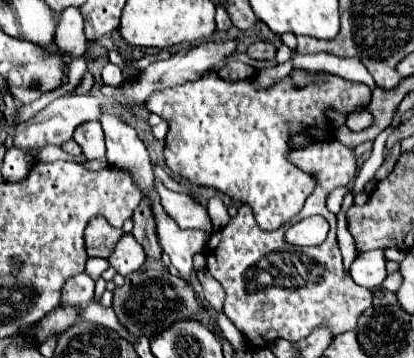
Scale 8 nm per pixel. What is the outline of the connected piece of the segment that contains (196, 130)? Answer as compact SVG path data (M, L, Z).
M206 72L200 80L186 82L180 88L166 88L164 92L154 92L148 96L144 106L158 114L162 120L168 122L170 130L166 136L166 166L186 178L192 184L212 186L224 194L228 194L234 202L248 202L254 210L256 222L264 230L276 230L288 220L292 220L304 206L306 198L312 194L316 180L302 172L300 168L288 162L290 152L290 138L294 134L308 134L312 138L334 138L334 130L326 118L326 110L340 110L352 112L358 106L368 106L370 90L364 84L348 82L338 76L324 74L326 82L310 84L302 90L296 90L292 78L286 76L282 82L270 86L268 90L256 90L256 80L222 80L216 72Z

